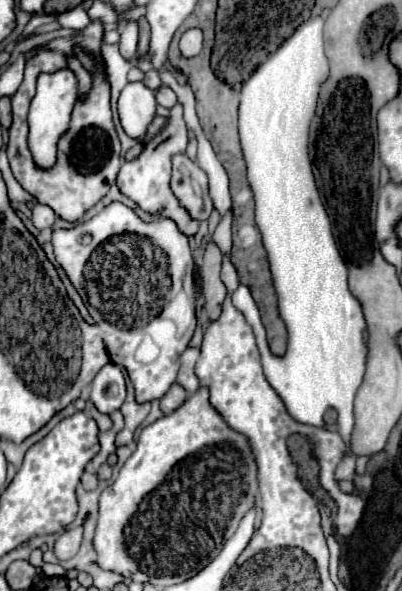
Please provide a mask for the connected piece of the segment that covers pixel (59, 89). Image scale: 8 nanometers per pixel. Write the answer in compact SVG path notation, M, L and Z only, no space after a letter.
M60 69L52 75L44 73L38 77L38 89L36 89L36 95L34 95L34 99L30 103L30 111L28 111L28 125L30 125L28 147L32 151L36 165L42 169L50 169L56 163L58 139L68 129L70 113L76 103L76 93L78 93L78 81L70 69Z

